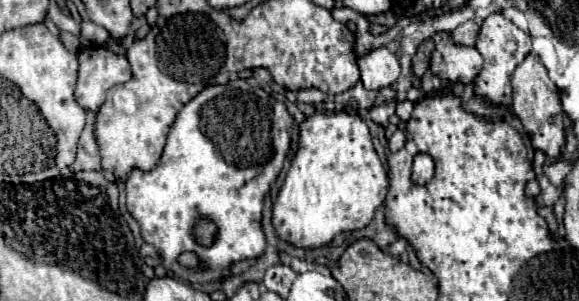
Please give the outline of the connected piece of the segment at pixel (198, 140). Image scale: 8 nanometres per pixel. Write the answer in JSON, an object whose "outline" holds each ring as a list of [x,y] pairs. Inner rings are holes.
{"outline":[[[238,79],[230,81],[228,85],[208,85],[204,87],[192,101],[188,101],[172,129],[168,133],[162,157],[152,171],[132,171],[126,181],[126,209],[138,221],[142,239],[154,245],[160,253],[162,265],[174,271],[176,277],[190,281],[190,283],[210,283],[210,281],[224,281],[230,277],[230,267],[242,259],[262,255],[266,247],[266,237],[262,231],[262,209],[264,199],[270,193],[272,185],[276,183],[278,173],[284,167],[286,155],[290,151],[292,141],[292,115],[288,109],[260,109],[260,101],[266,101],[266,95],[260,89],[252,89],[248,81]],[[254,191],[262,191],[258,197]],[[198,219],[208,219],[216,225],[216,237],[212,245],[204,247],[194,237],[194,225]],[[182,251],[196,253],[206,269],[204,271],[188,271],[176,259]]]}

